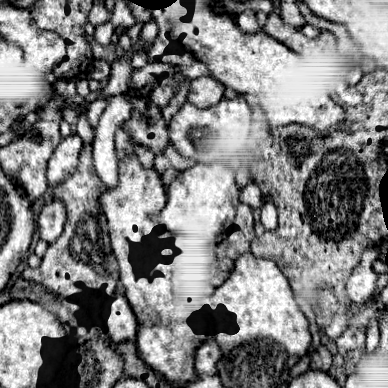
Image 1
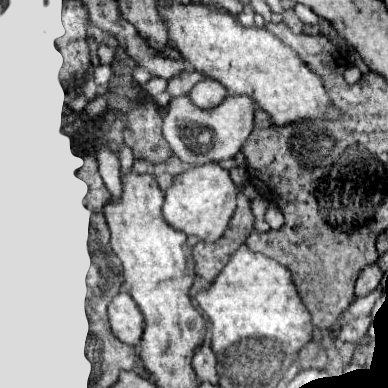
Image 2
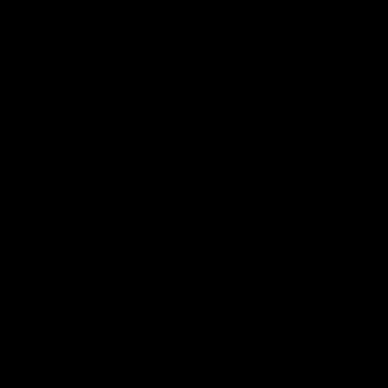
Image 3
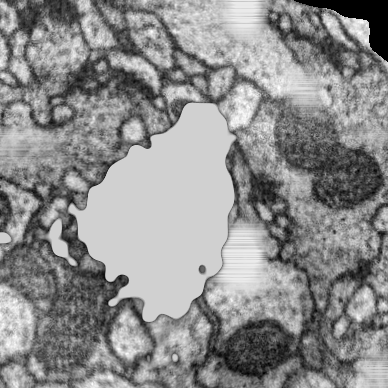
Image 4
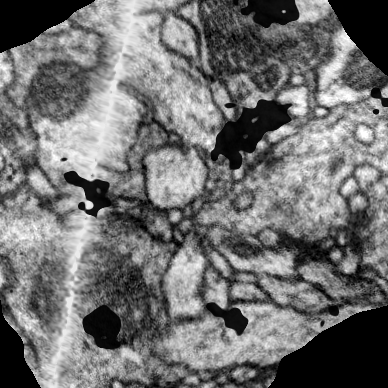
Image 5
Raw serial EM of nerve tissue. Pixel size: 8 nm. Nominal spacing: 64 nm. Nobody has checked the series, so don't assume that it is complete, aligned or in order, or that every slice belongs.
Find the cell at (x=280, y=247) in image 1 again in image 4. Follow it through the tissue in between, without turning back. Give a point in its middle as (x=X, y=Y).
(x=330, y=157)

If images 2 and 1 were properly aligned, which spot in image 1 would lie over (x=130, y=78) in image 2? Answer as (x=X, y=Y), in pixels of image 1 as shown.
(x=129, y=74)

